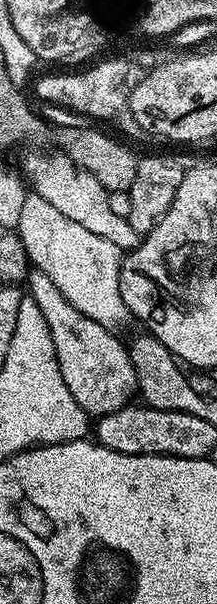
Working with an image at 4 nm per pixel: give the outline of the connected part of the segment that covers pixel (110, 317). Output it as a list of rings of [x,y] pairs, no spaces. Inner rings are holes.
[[[32,190],[27,191],[24,198],[16,234],[22,239],[29,263],[48,274],[76,310],[111,330],[128,320],[126,303],[120,294],[123,249],[112,246],[112,242],[100,238],[100,234],[84,230],[84,226],[72,222],[72,218],[64,218],[56,206],[44,202],[44,198]]]

